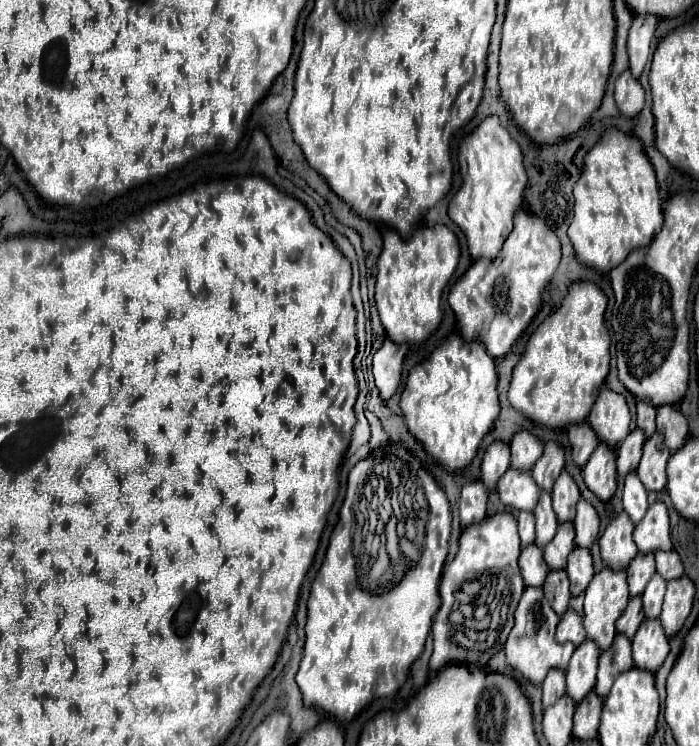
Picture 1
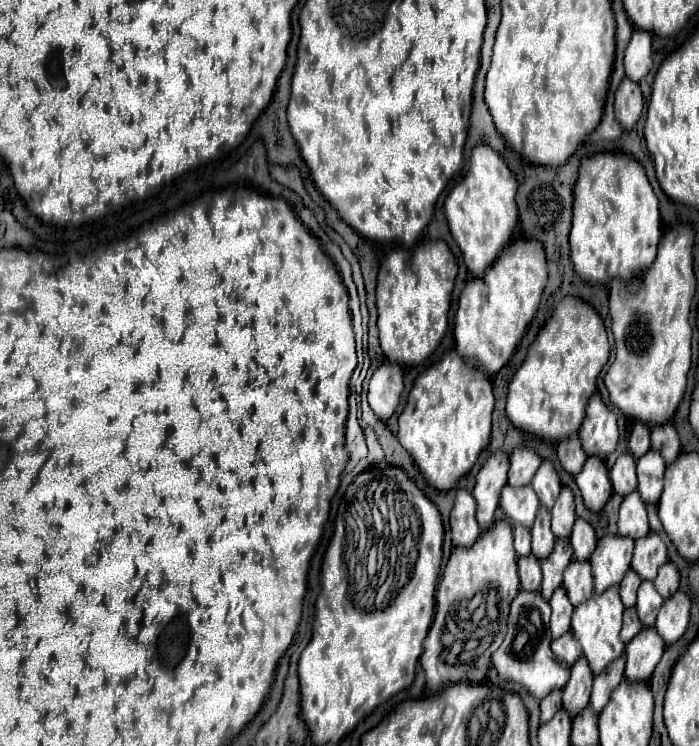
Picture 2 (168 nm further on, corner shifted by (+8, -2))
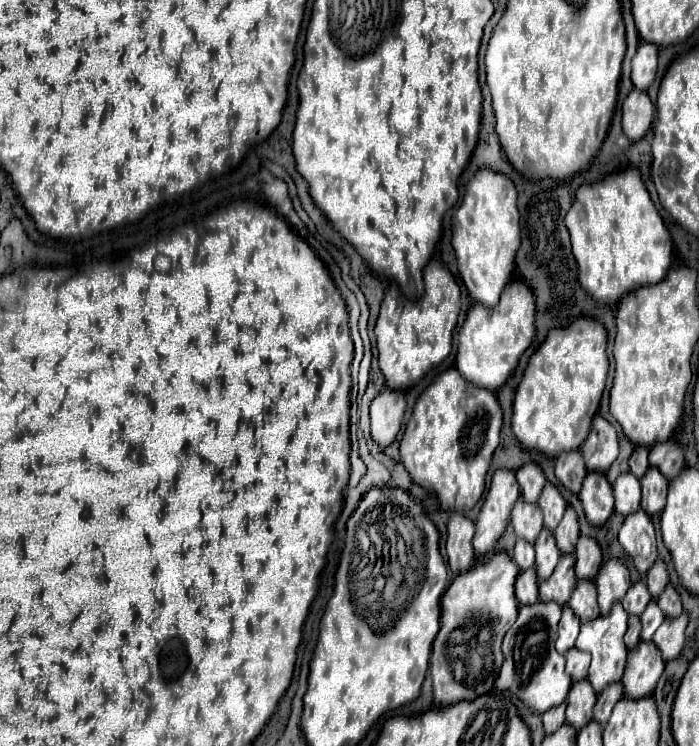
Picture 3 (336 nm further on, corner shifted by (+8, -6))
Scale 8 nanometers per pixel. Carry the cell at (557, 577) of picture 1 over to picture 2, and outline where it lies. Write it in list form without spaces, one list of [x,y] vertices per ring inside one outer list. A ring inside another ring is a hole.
[[[557,588],[549,600],[551,604],[551,634],[553,638],[559,638],[561,634],[565,634],[569,630],[569,622],[571,622],[571,614],[573,614],[573,604],[569,604],[569,598],[565,594],[563,588]]]

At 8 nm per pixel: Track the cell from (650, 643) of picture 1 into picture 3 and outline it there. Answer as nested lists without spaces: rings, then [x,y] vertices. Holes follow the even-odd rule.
[[[641,642],[637,648],[629,652],[627,658],[627,666],[623,674],[625,696],[629,698],[651,696],[663,674],[663,668],[665,662],[657,646],[653,642]]]

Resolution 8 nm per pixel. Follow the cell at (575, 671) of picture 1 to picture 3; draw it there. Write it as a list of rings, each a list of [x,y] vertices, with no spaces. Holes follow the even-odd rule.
[[[587,680],[573,684],[567,696],[567,724],[571,724],[575,730],[581,730],[585,724],[589,724],[593,720],[595,702],[597,696]]]

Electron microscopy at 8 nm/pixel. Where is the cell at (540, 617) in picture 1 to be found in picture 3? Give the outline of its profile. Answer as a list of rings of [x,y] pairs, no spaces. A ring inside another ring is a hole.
[[[535,602],[533,606],[521,606],[519,618],[507,630],[503,638],[503,666],[495,680],[497,690],[515,694],[531,712],[543,714],[553,706],[559,706],[571,690],[571,678],[565,672],[565,656],[555,650],[557,624],[563,606],[557,602]]]

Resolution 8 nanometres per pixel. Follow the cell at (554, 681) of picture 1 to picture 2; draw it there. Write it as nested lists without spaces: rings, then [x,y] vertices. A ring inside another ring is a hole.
[[[555,688],[541,700],[541,722],[547,722],[549,718],[553,718],[553,714],[559,708],[561,708],[561,690]]]

